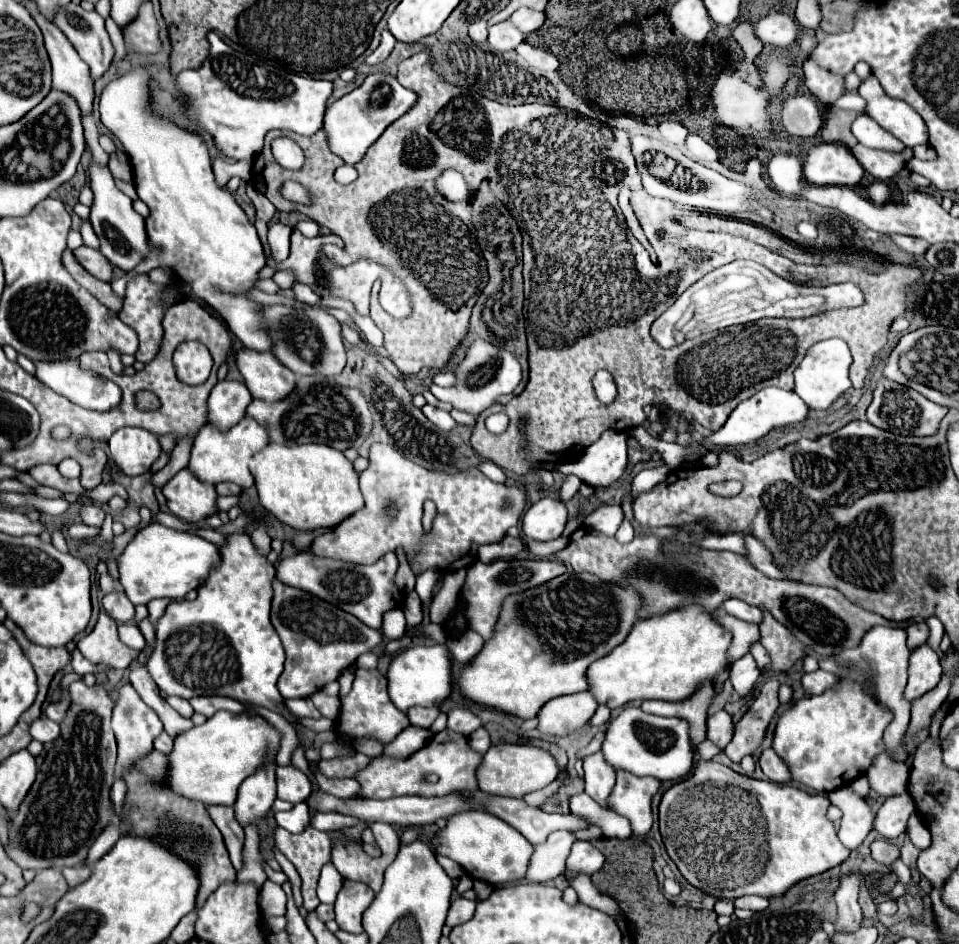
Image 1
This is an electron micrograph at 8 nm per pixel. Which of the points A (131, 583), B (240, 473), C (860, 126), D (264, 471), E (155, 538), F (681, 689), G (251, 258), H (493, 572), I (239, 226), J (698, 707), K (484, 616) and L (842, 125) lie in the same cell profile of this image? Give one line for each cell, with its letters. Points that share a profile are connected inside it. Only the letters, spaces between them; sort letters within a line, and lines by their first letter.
A E
B
C
D
F
G I
H K
J
L

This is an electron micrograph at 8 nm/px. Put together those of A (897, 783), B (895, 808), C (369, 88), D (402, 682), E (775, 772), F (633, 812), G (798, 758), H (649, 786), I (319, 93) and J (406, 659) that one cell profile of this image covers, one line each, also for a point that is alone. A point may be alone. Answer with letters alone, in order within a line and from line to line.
A
B
C
D J
E
F H
G
I

